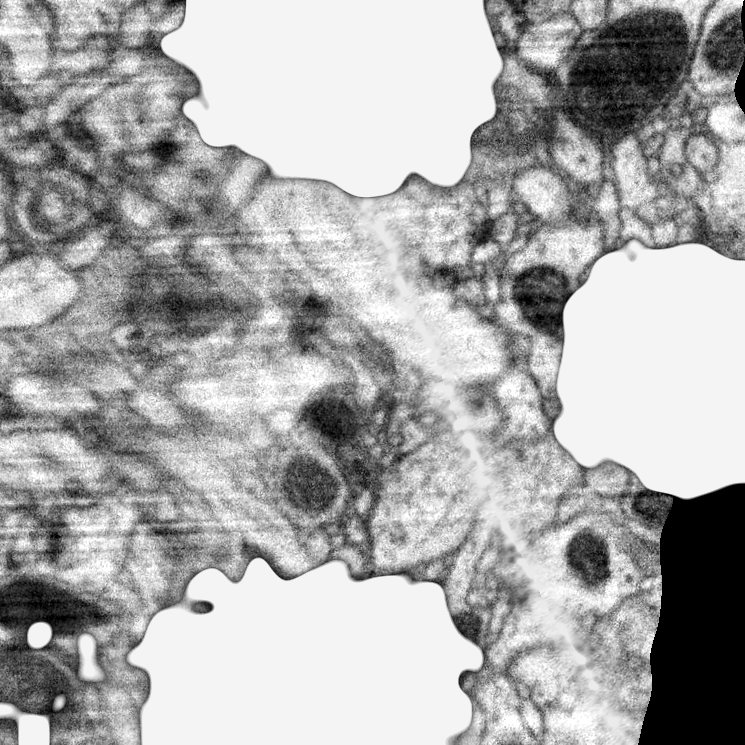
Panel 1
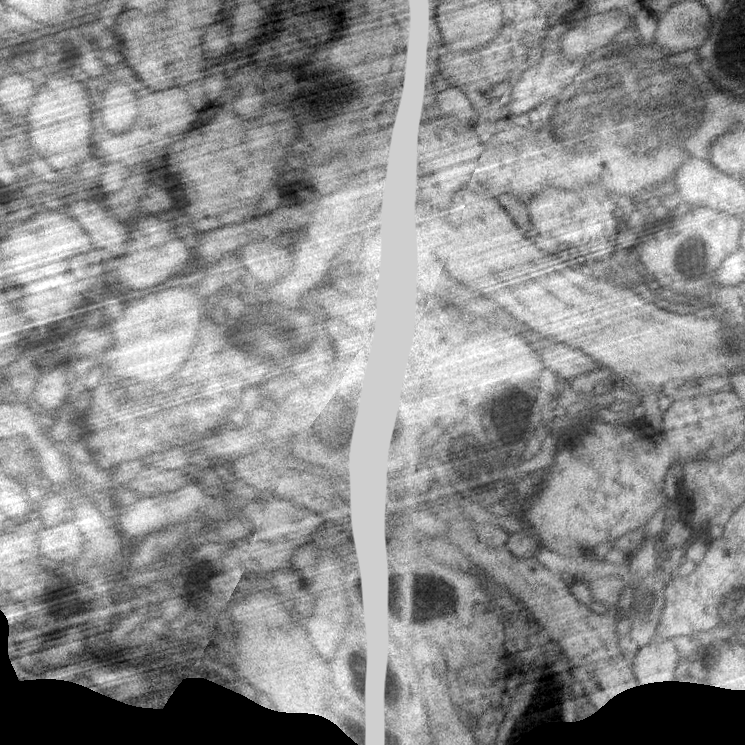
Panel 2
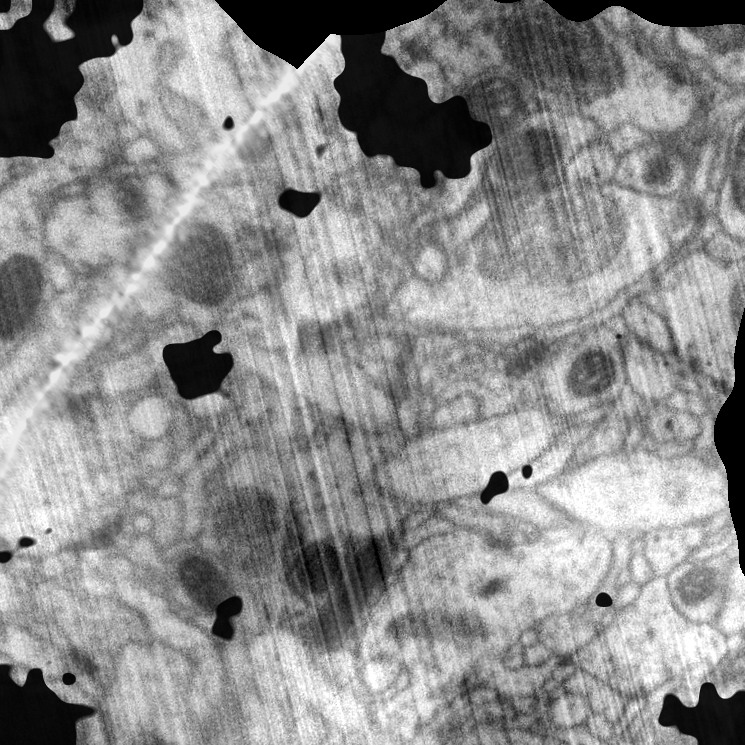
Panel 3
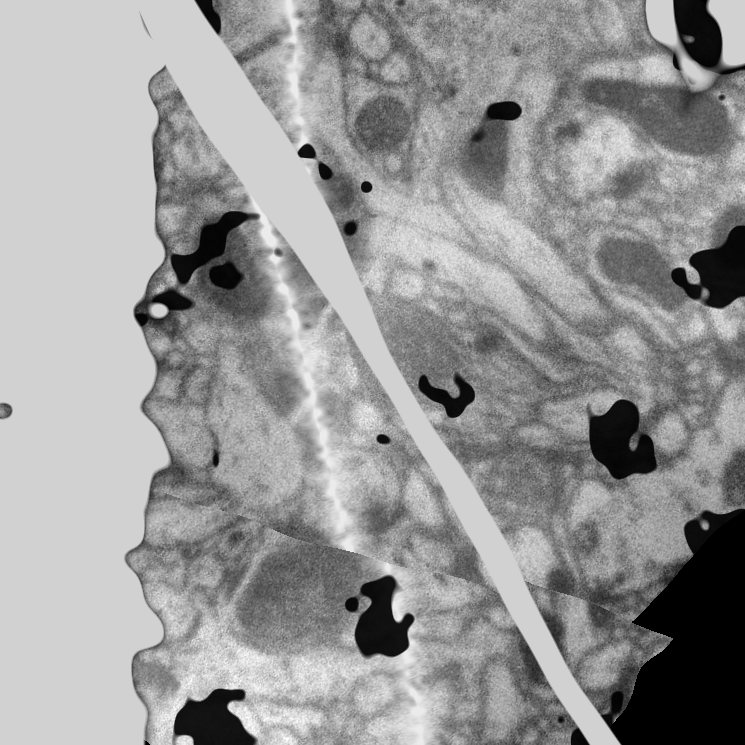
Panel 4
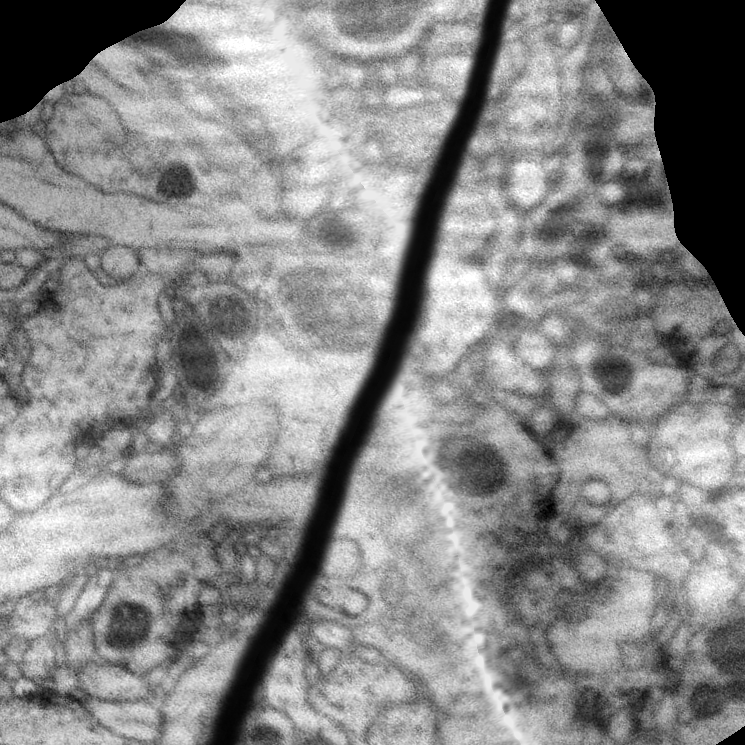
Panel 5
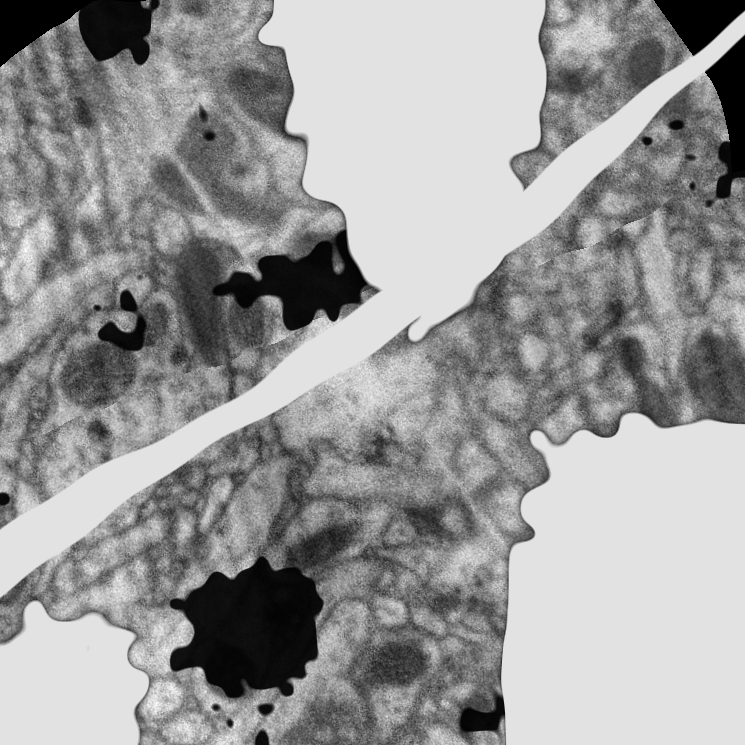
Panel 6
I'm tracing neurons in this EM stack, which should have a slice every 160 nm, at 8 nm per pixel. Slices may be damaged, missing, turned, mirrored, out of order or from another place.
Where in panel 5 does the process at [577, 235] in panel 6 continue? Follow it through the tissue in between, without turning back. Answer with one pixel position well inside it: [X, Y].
[526, 181]

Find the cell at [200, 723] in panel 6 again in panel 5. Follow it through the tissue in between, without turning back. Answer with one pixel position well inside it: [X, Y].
[134, 721]

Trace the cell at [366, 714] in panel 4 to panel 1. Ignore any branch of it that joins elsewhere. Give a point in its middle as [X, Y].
[137, 23]

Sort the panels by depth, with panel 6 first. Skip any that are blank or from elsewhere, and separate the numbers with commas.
6, 3, 5, 2, 1, 4

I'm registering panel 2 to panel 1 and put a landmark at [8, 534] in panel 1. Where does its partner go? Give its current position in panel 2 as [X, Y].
[129, 586]

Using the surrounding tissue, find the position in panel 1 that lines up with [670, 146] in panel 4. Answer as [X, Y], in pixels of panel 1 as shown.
[28, 579]

